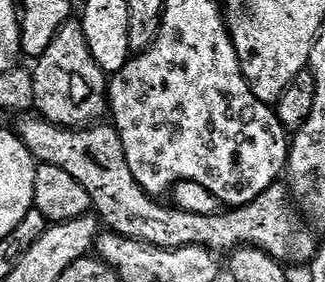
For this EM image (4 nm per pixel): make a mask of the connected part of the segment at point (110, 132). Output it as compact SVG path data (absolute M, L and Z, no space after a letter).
M27 113L22 116L23 119L17 126L17 134L21 142L29 149L31 156L35 158L36 164L48 163L49 165L57 165L57 169L65 169L65 173L70 173L74 179L79 182L85 188L85 193L89 193L91 198L91 206L93 208L94 214L97 216L100 224L104 228L110 229L117 235L124 235L130 239L142 239L144 243L153 245L154 247L160 247L166 251L176 251L182 247L207 247L209 250L216 253L231 253L235 251L236 248L240 247L257 247L262 250L265 254L269 254L272 258L276 260L286 260L287 251L299 251L307 243L307 235L303 231L299 231L299 227L295 223L290 223L291 211L287 208L287 203L289 204L289 192L286 186L276 185L265 189L265 193L261 193L255 198L251 203L246 203L244 207L236 207L234 209L228 210L226 213L221 215L211 215L211 216L201 216L200 213L187 213L181 212L174 205L167 205L167 207L162 207L160 200L158 198L152 197L147 194L147 190L138 183L138 181L133 177L133 173L129 169L129 161L125 157L125 145L121 145L121 137L115 132L114 126L106 125L84 125L82 127L61 127L58 123L50 123L48 119L40 117L35 113Z

